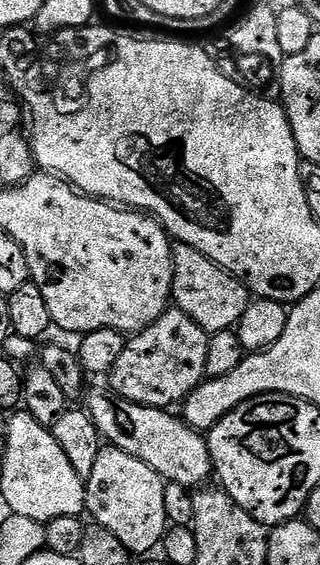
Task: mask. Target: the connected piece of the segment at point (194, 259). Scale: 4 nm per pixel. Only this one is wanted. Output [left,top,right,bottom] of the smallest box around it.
[172,244,250,336]

